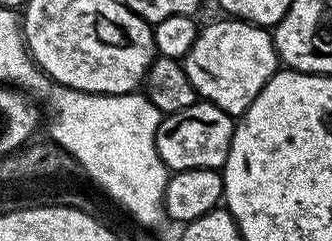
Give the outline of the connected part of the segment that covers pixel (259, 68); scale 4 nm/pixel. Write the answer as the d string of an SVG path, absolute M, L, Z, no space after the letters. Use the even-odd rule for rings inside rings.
M231 16L223 20L201 29L194 48L182 59L184 71L203 101L214 103L227 114L243 116L258 92L278 73L276 46L272 34L263 26Z

